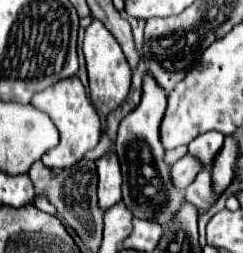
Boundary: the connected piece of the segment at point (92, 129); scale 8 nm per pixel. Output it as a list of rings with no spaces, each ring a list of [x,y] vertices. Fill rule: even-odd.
[[[72,76],[68,80],[60,80],[52,88],[38,92],[36,96],[32,96],[32,106],[46,112],[60,132],[60,144],[42,156],[44,166],[56,168],[56,170],[68,168],[68,166],[76,164],[78,160],[82,160],[82,156],[98,144],[100,134],[102,134],[100,118],[98,118],[98,112],[94,110],[94,106],[90,104],[86,90],[84,90],[82,82],[78,80],[78,76]]]

